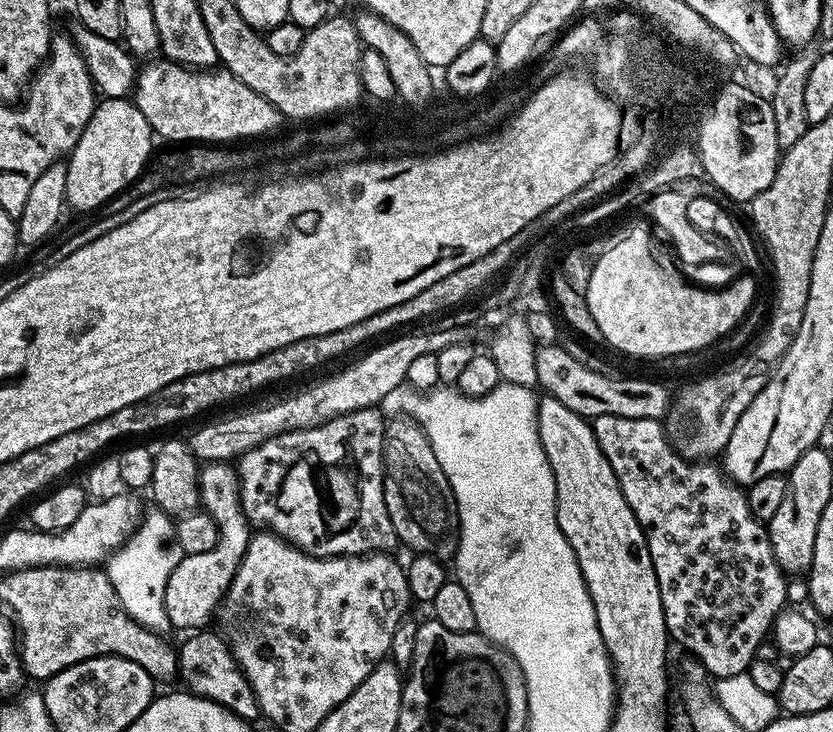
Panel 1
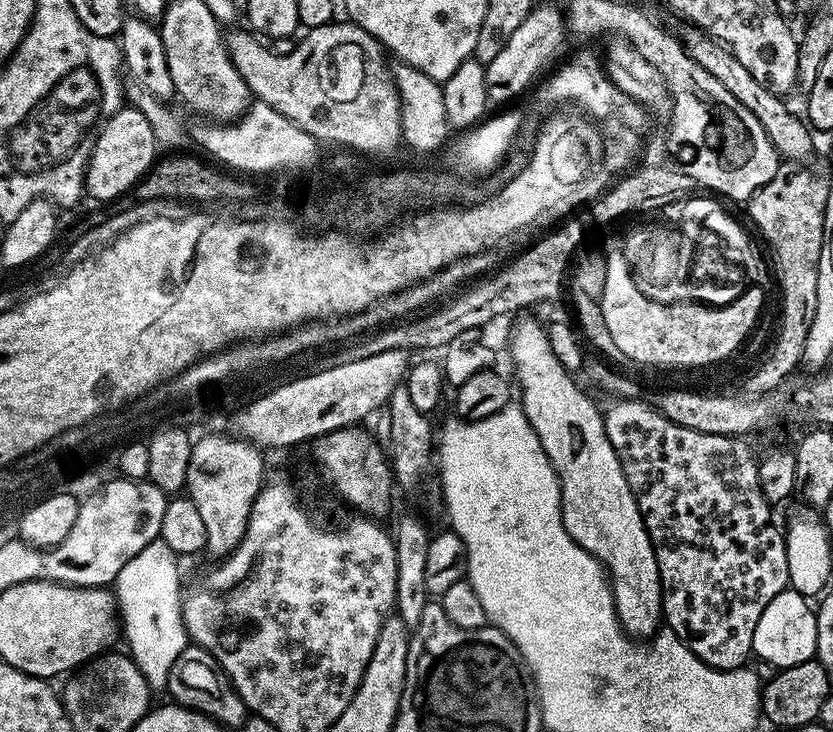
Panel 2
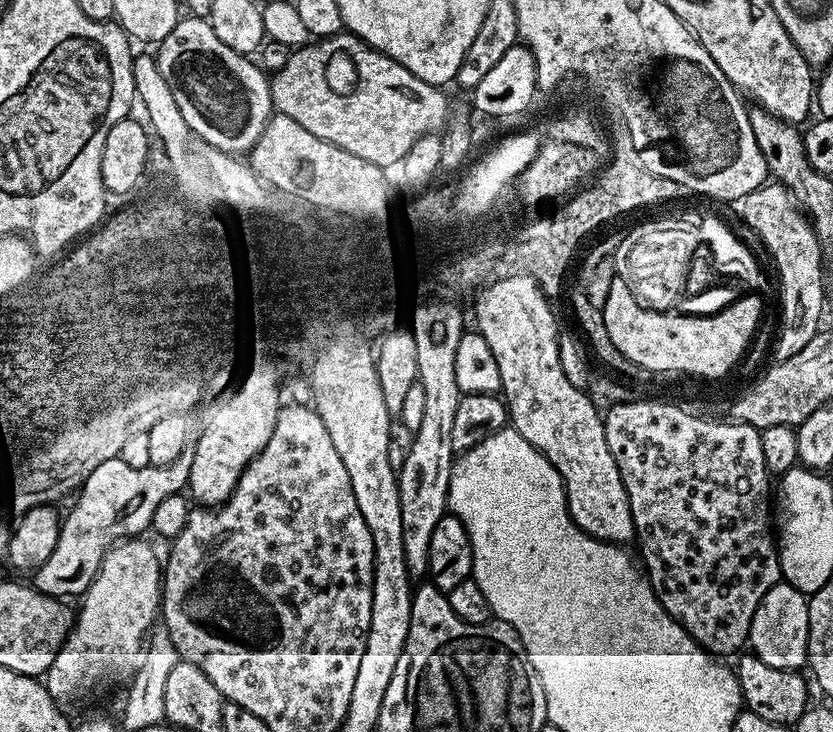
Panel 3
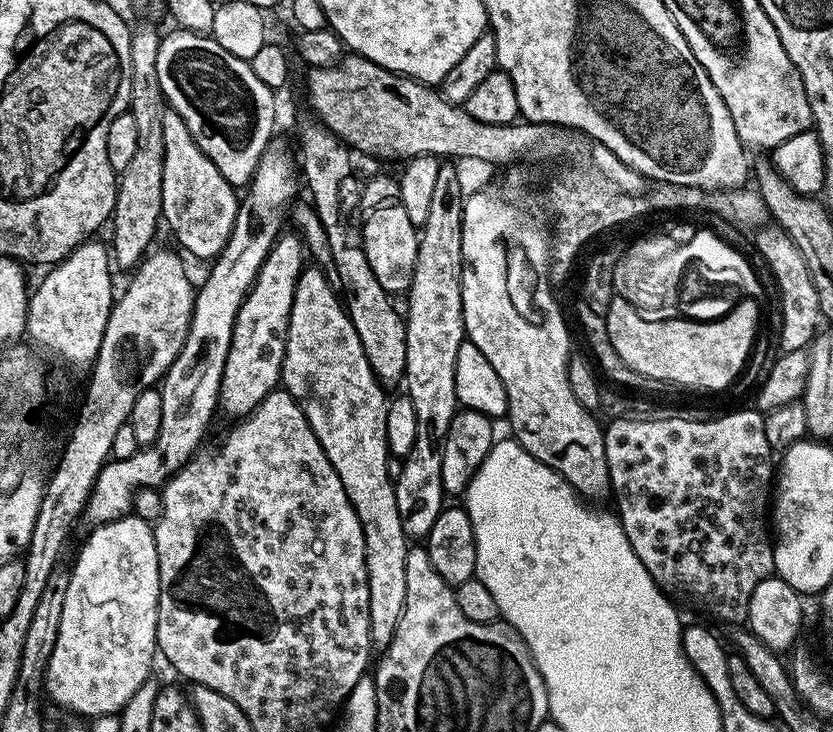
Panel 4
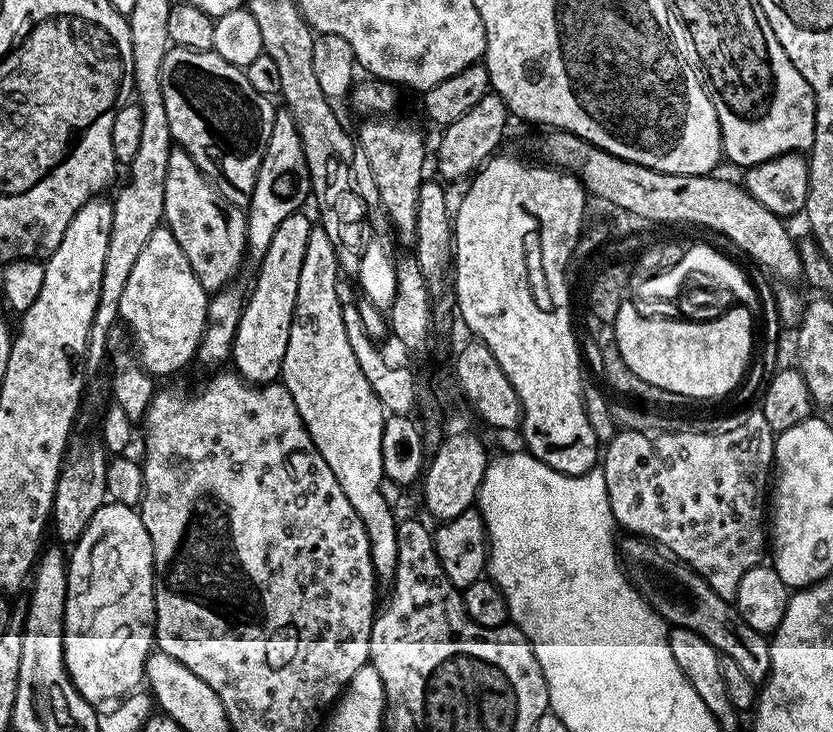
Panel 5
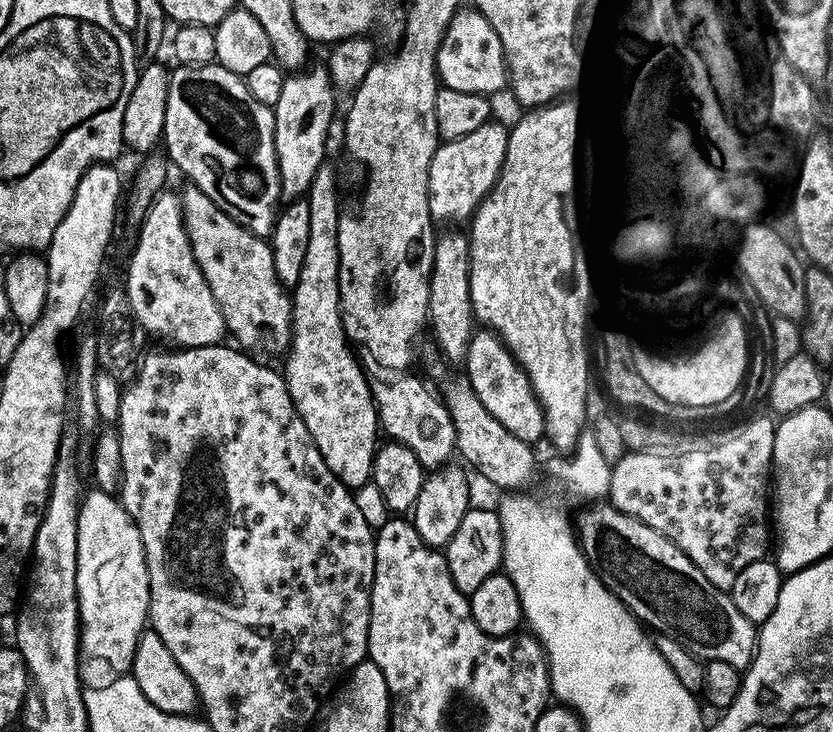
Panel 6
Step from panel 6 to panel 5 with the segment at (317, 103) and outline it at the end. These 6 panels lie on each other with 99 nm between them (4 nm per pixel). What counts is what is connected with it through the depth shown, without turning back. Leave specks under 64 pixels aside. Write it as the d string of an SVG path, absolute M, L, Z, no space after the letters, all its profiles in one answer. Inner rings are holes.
M287 110L277 111L276 117L274 118L274 126L270 130L270 142L266 142L266 150L264 151L264 157L262 158L262 166L258 170L258 178L256 179L256 185L252 191L252 198L246 205L246 219L248 222L248 247L246 249L247 255L253 258L259 258L266 254L266 246L270 246L270 238L274 238L274 230L278 230L278 226L286 218L290 218L290 214L301 211L305 206L304 203L309 203L310 197L312 196L312 179L310 178L310 170L308 169L308 163L306 162L306 154L302 150L302 138L298 134L298 126L294 122L294 118L290 115Z

